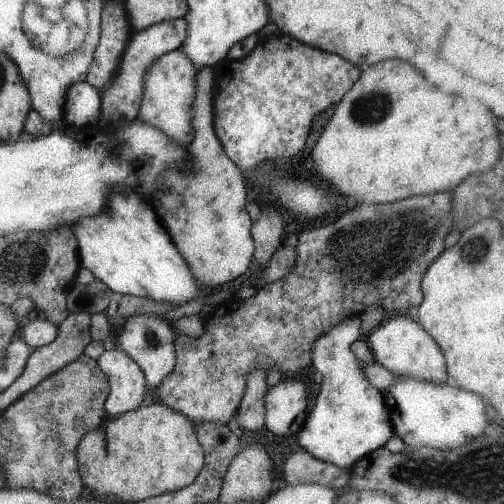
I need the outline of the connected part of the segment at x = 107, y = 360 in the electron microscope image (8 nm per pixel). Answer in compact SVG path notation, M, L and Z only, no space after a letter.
M120 348L104 350L96 363L106 376L109 394L104 402L107 419L135 410L147 390L141 369Z

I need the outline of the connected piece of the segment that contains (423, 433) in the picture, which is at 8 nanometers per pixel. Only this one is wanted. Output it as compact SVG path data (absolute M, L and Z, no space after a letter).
M392 375L392 378L395 383L382 395L393 435L398 436L407 449L431 446L451 450L483 434L487 424L492 424L485 415L486 402L471 391L460 389L451 382L439 385L403 375Z

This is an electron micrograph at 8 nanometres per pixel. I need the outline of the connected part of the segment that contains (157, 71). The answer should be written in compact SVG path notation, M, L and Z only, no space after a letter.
M179 48L151 62L151 68L145 70L143 78L143 94L137 120L153 124L155 128L163 130L163 134L167 134L173 142L187 146L193 140L194 133L191 126L191 103L195 94L195 74L197 70L191 66L191 61L185 58L185 54Z

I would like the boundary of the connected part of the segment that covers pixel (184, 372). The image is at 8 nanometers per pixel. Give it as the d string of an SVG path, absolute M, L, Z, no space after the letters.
M439 191L426 195L415 195L393 202L393 204L367 204L357 203L353 205L351 210L343 212L339 218L332 218L333 222L329 220L314 225L303 226L307 230L300 228L297 230L298 243L293 247L296 252L295 265L285 274L282 278L277 279L271 283L267 283L256 290L255 295L246 299L235 299L229 296L225 297L222 306L213 307L211 316L207 318L204 324L205 330L201 336L197 338L189 338L185 335L176 334L174 338L174 365L173 368L158 382L155 388L159 402L163 403L166 407L173 409L175 412L180 412L185 415L191 422L198 425L200 422L215 423L218 425L225 425L231 416L235 415L240 404L241 397L245 390L246 376L255 368L268 371L272 367L276 367L283 373L285 378L293 378L293 374L297 374L301 368L310 366L311 347L316 338L325 334L331 327L339 324L342 320L349 318L353 315L361 315L363 310L367 307L381 308L385 315L399 314L403 315L411 309L419 306L423 300L422 292L420 289L420 282L427 267L439 256L439 253L444 250L443 238L449 234L454 226L452 217L452 192Z

